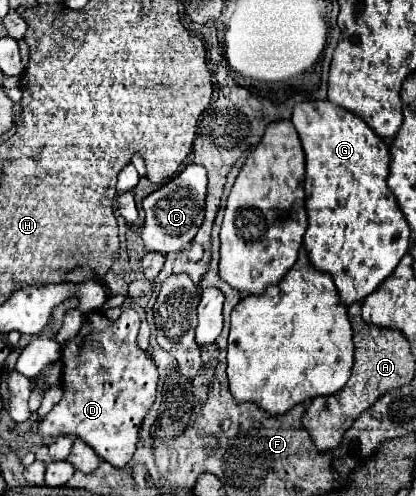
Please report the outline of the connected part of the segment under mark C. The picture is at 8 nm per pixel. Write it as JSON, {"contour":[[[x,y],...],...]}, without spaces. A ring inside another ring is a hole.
{"contour":[[[187,164],[181,174],[171,178],[165,186],[161,186],[153,194],[149,194],[149,198],[143,200],[145,222],[141,228],[141,240],[149,252],[175,254],[193,240],[205,214],[203,212],[205,190],[207,190],[205,170],[197,164]]]}

